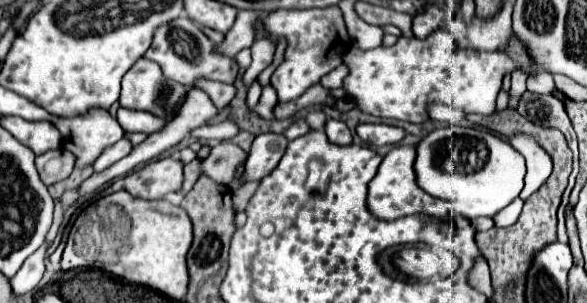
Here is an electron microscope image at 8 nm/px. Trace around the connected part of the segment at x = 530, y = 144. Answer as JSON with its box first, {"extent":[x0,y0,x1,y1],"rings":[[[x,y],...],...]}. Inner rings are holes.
{"extent":[509,134,553,198],"rings":[[[518,134],[509,138],[509,144],[523,154],[527,162],[527,174],[525,174],[525,188],[521,190],[519,198],[529,198],[553,172],[553,160],[551,156],[531,137]]]}

